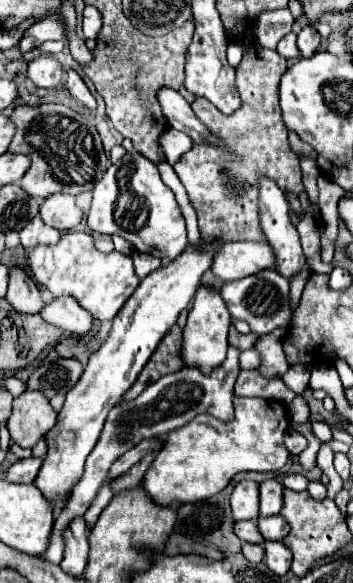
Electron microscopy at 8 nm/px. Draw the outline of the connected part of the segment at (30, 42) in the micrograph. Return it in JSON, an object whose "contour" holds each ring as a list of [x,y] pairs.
{"contour":[[[43,18],[43,20],[35,22],[35,26],[31,26],[31,30],[27,30],[27,34],[23,34],[19,48],[21,48],[21,52],[33,50],[47,40],[65,40],[63,22],[59,22],[59,18]]]}

